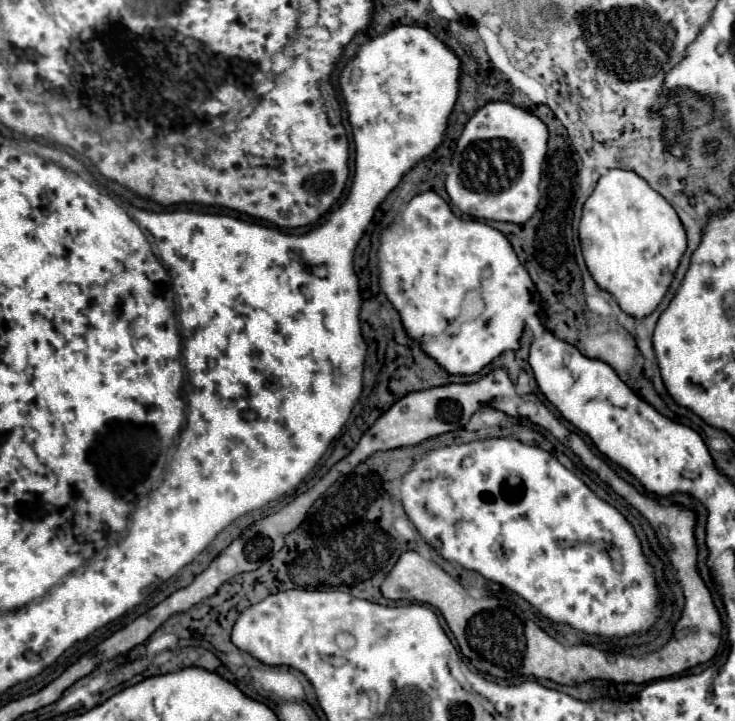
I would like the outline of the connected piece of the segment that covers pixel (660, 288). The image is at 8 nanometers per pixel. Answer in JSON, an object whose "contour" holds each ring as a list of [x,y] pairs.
{"contour":[[[609,170],[599,178],[583,206],[579,240],[585,264],[599,288],[613,294],[621,310],[633,318],[647,318],[667,294],[681,256],[687,250],[687,234],[673,206],[643,178],[629,170]]]}

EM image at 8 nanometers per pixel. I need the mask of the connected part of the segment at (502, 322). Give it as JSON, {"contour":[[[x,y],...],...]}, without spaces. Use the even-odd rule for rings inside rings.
{"contour":[[[433,190],[417,194],[407,204],[401,218],[381,234],[379,282],[397,308],[407,334],[449,374],[477,374],[499,354],[519,348],[525,330],[525,314],[541,314],[541,296],[529,272],[517,260],[507,236],[483,222],[457,218],[449,204]],[[471,290],[479,290],[483,312],[475,320],[465,320],[461,318],[461,304]]]}

